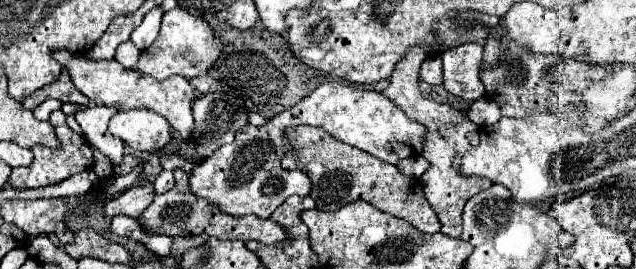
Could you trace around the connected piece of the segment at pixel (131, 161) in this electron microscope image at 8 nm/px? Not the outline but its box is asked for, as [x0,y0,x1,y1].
[114,154,140,176]

